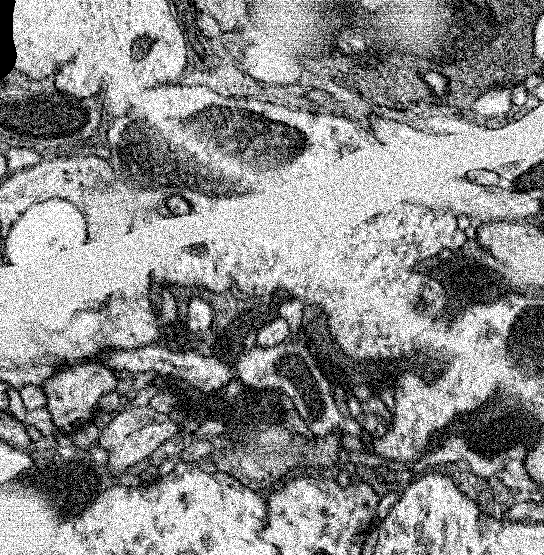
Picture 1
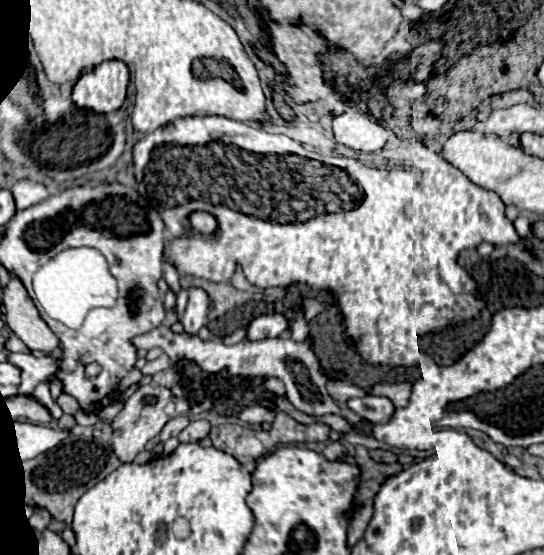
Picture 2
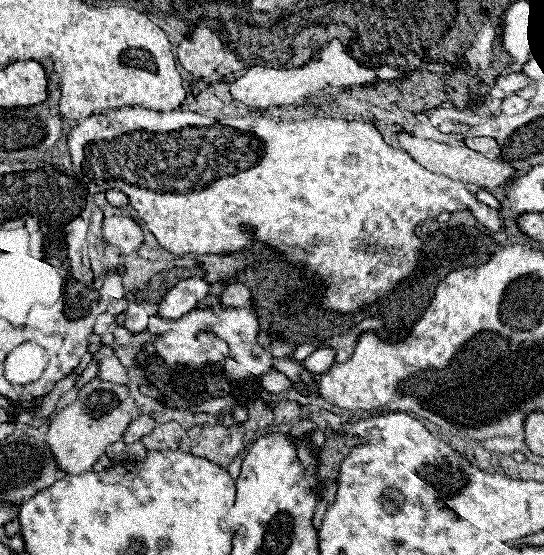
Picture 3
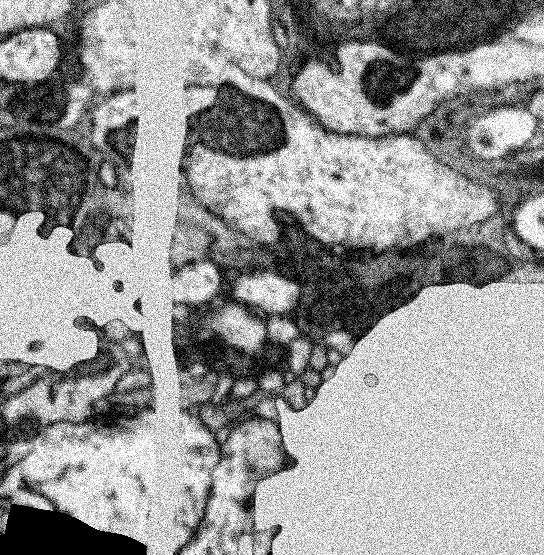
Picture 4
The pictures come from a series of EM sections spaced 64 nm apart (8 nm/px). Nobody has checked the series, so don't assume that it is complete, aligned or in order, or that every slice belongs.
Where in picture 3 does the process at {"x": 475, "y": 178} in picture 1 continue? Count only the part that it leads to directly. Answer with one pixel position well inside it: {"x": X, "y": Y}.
{"x": 479, "y": 145}

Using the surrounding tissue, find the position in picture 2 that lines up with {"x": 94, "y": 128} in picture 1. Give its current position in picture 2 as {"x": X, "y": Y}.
{"x": 114, "y": 147}

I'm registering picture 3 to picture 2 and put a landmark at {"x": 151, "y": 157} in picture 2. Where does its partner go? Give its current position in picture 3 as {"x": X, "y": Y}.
{"x": 80, "y": 143}

